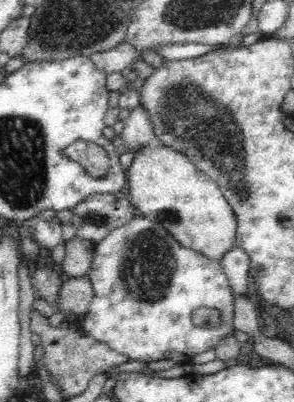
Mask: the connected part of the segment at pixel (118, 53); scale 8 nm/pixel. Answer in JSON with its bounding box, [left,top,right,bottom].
[90,41,142,75]

